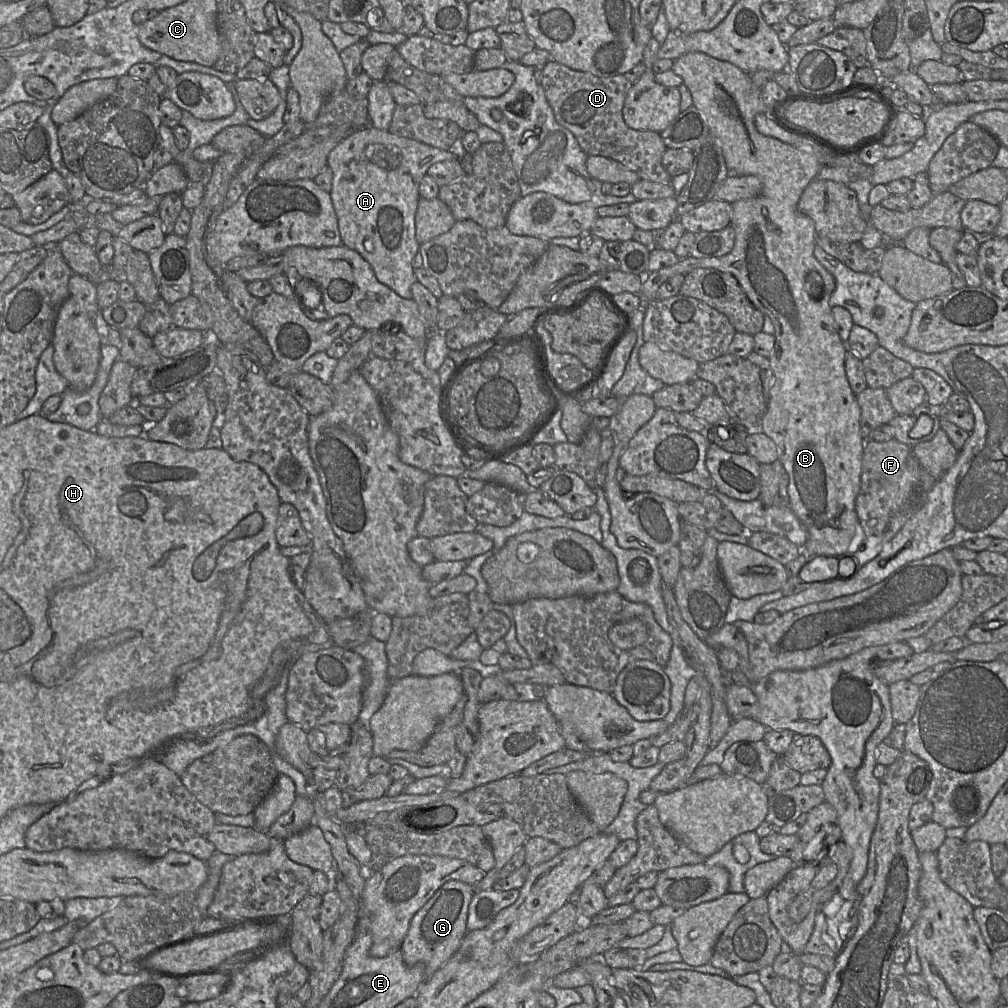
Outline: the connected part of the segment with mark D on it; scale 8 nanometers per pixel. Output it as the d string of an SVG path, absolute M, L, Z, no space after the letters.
M552 59L541 67L541 72L541 85L556 121L575 136L578 144L588 156L603 156L613 159L635 172L640 179L671 184L673 177L662 165L662 156L667 147L660 134L654 131L634 130L628 127L623 119L624 101L633 84L624 75L598 77L590 72L573 70Z

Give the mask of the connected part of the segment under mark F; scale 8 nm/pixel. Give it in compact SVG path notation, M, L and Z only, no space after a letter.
M891 439L885 442L867 440L864 444L862 457L861 488L855 501L855 510L860 523L860 544L855 551L844 554L846 558L855 561L855 572L860 570L867 562L874 559L889 542L926 503L929 492L937 480L929 474L918 462L912 453L912 447Z

